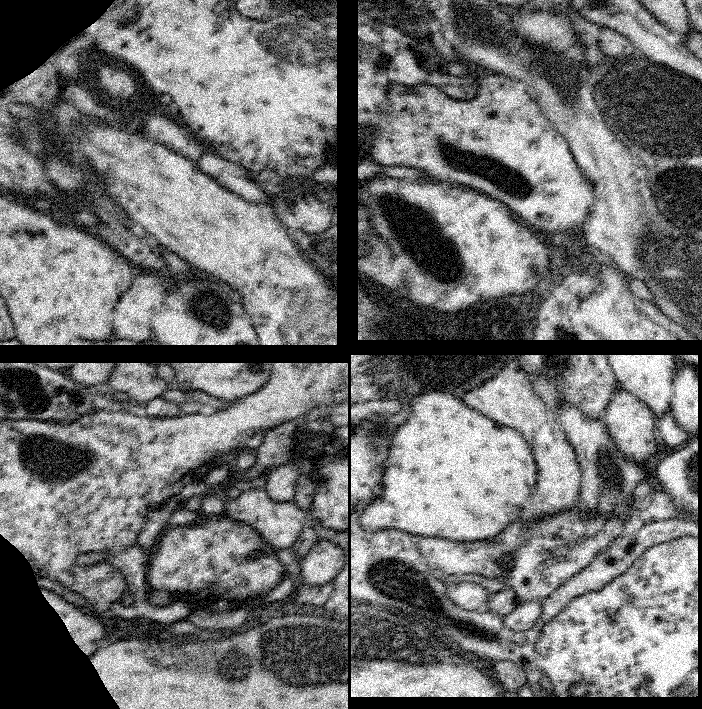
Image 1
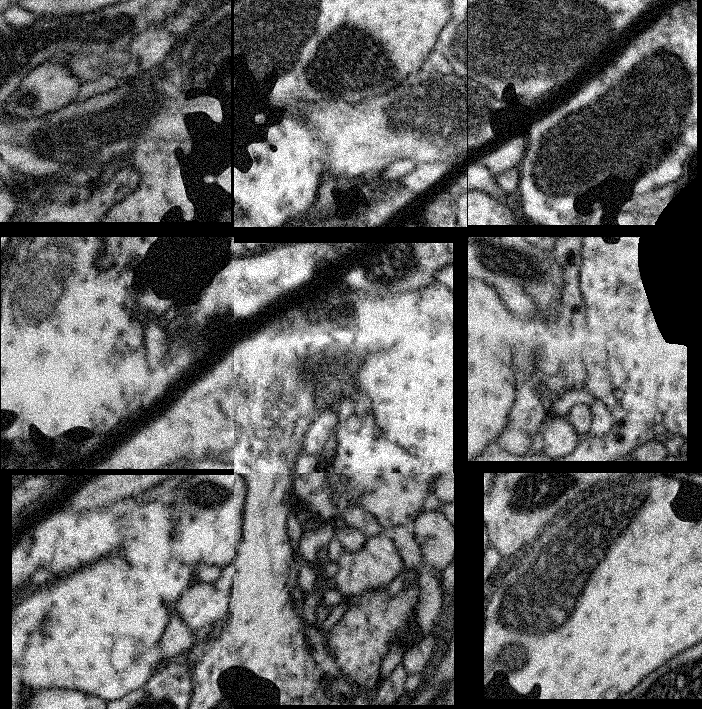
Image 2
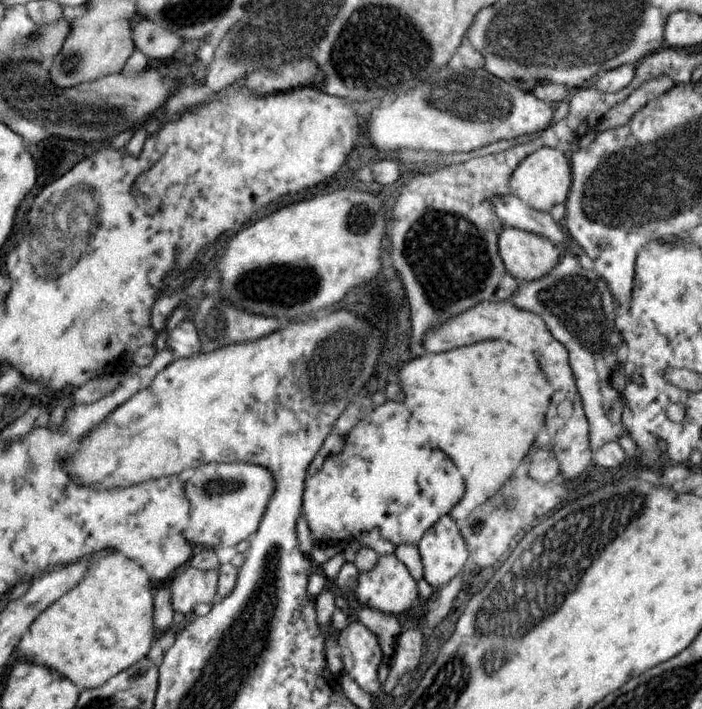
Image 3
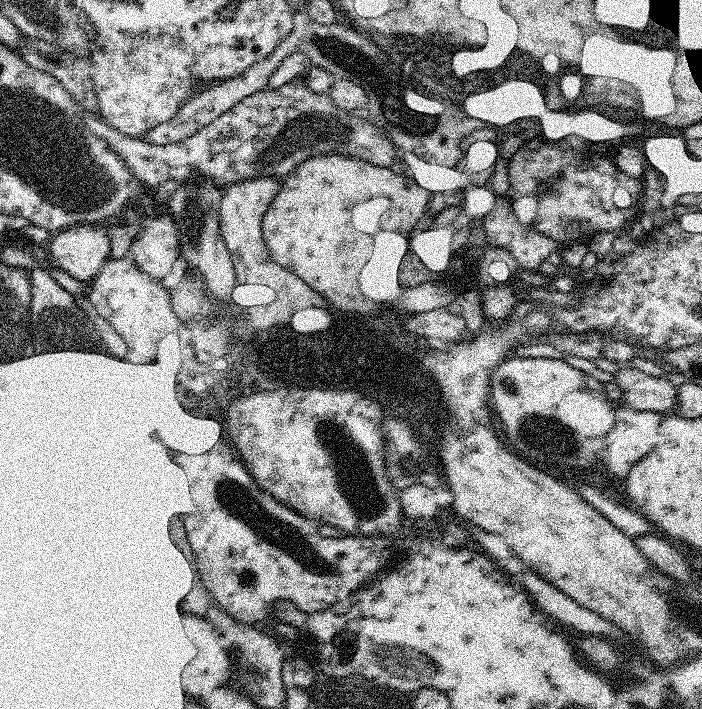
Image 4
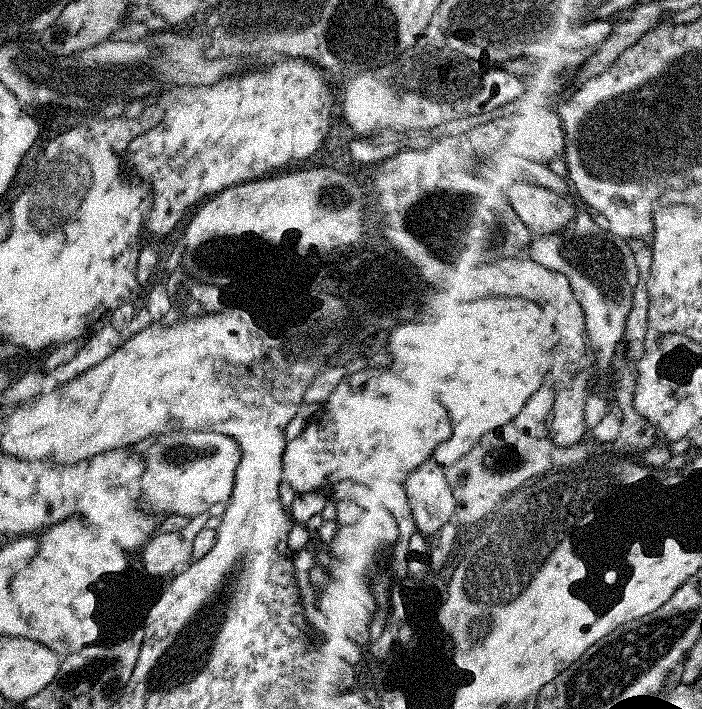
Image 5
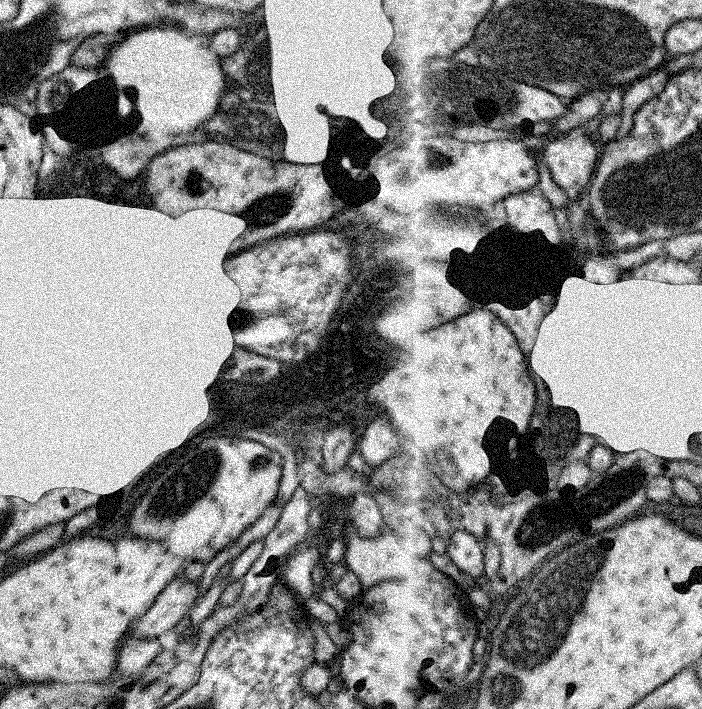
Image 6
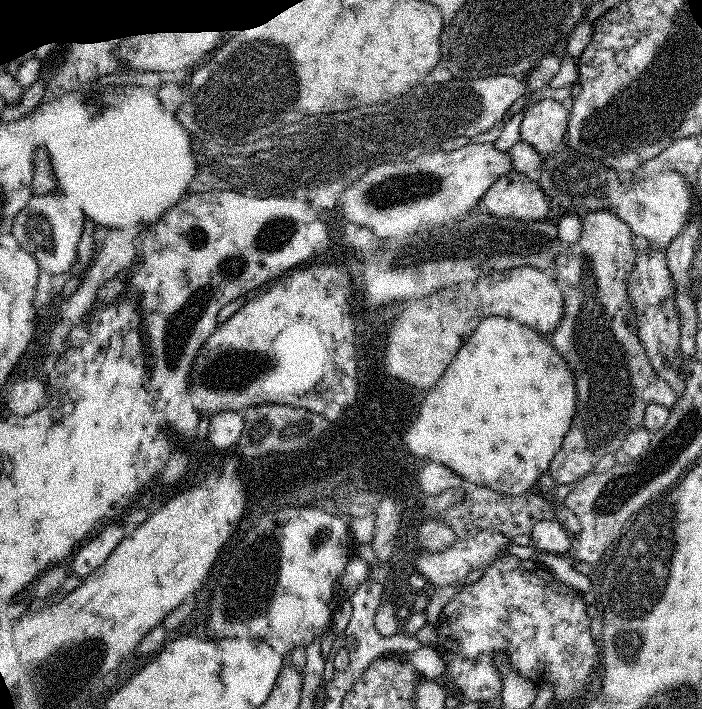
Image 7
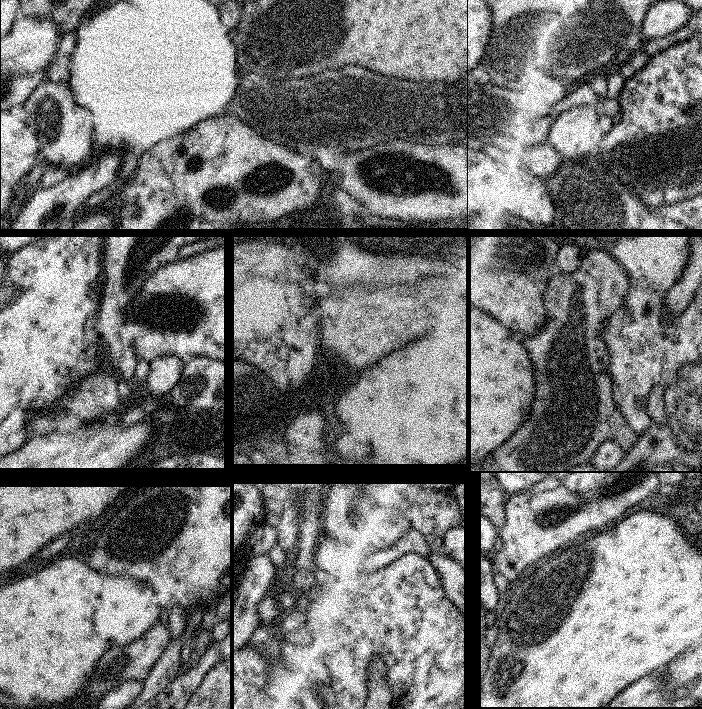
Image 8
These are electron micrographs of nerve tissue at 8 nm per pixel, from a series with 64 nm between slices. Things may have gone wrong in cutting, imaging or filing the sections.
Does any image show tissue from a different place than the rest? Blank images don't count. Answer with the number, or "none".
none

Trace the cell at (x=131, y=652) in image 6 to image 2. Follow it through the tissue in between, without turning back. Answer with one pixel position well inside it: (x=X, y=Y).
(x=180, y=638)

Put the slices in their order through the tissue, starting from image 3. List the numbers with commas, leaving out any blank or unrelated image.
3, 5, 2, 1, 4, 6, 7, 8

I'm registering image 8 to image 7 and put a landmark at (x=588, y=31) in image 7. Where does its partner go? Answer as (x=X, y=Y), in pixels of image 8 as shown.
(x=646, y=60)

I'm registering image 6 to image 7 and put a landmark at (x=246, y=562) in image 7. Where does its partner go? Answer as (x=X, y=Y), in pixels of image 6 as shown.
(x=177, y=471)

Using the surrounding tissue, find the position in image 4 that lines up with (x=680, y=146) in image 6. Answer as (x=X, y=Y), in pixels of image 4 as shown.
(x=10, y=165)

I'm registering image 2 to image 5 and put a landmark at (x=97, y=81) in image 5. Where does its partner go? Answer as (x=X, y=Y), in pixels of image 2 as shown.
(x=78, y=134)

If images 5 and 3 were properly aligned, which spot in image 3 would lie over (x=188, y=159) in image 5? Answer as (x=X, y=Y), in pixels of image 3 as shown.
(x=194, y=196)

